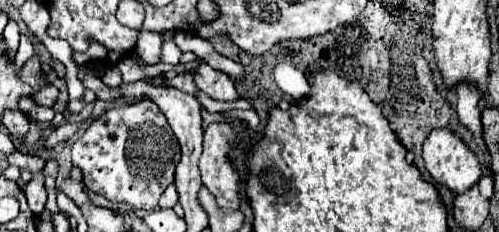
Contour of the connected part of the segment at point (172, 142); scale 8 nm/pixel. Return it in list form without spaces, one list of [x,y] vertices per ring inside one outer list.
[[[148,99],[108,109],[72,145],[72,165],[82,169],[82,181],[88,189],[106,197],[112,203],[128,205],[130,209],[142,211],[154,211],[158,207],[160,195],[174,181],[174,169],[178,159],[180,159],[178,139],[172,135],[170,125],[166,123],[166,115],[162,115],[162,111],[158,111],[158,105],[150,103]]]

